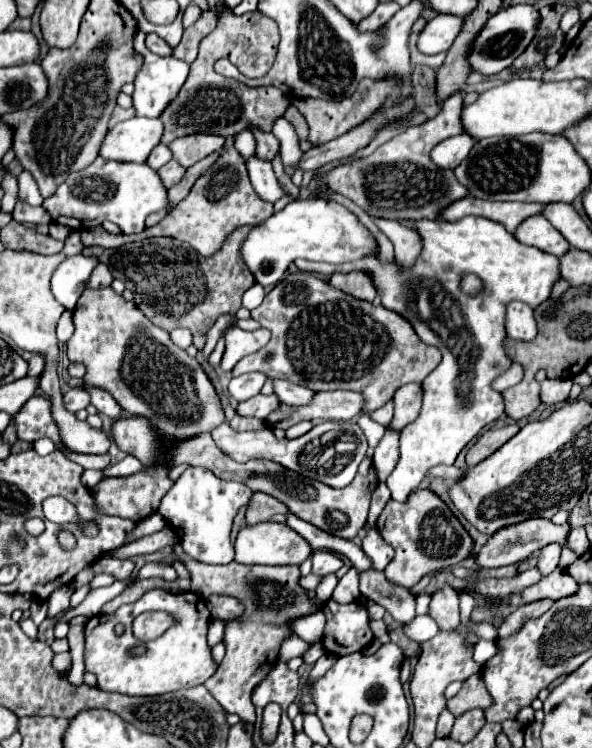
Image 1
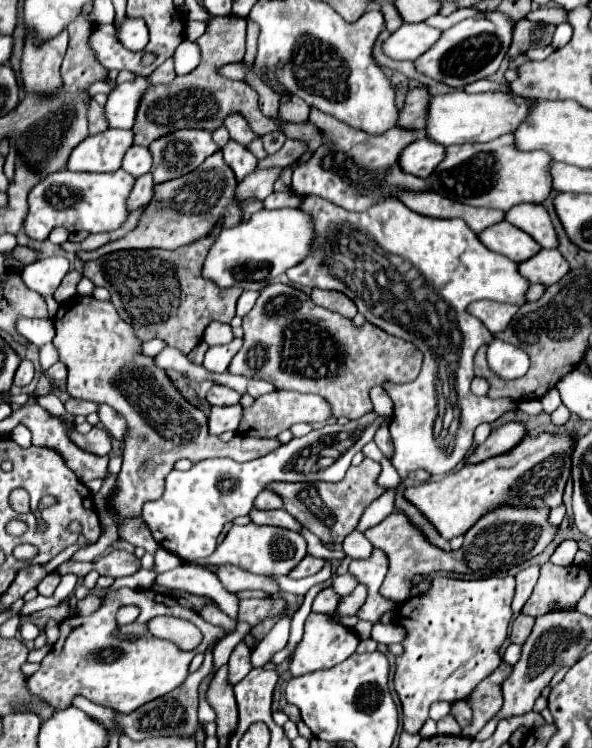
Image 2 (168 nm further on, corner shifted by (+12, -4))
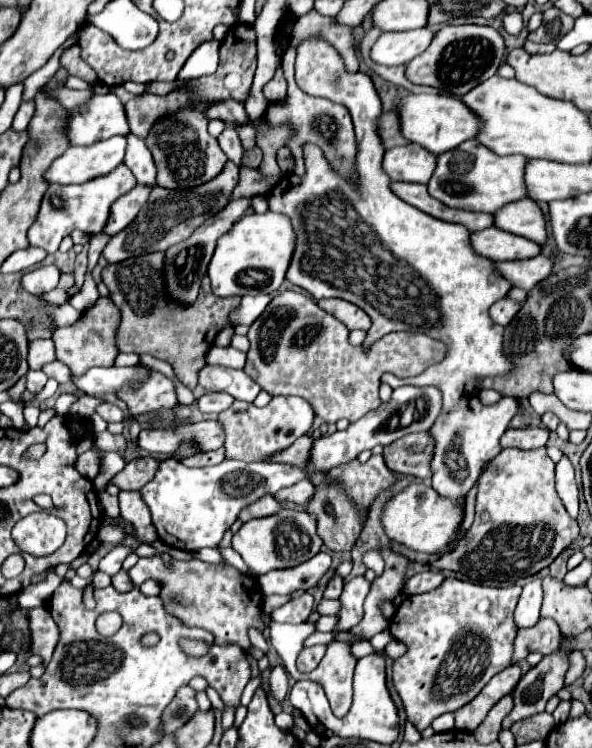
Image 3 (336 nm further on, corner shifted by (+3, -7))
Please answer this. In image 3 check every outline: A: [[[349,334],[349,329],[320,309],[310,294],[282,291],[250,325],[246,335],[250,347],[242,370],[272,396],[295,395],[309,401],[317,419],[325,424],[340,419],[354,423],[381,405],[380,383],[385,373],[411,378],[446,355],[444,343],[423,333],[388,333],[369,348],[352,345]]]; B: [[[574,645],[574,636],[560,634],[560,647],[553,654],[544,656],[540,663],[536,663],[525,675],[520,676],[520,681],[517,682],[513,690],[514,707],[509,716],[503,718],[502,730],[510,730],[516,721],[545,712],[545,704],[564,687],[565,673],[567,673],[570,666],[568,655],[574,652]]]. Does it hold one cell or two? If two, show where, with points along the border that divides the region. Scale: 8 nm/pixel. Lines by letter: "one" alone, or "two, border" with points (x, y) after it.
A: one
B: one

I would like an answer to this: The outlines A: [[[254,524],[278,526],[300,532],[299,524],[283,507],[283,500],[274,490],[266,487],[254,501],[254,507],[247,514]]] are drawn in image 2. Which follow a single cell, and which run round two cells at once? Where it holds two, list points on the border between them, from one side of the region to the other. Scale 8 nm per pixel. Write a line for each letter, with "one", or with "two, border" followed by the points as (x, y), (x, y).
A: two, border (253, 507), (267, 509), (283, 507)

